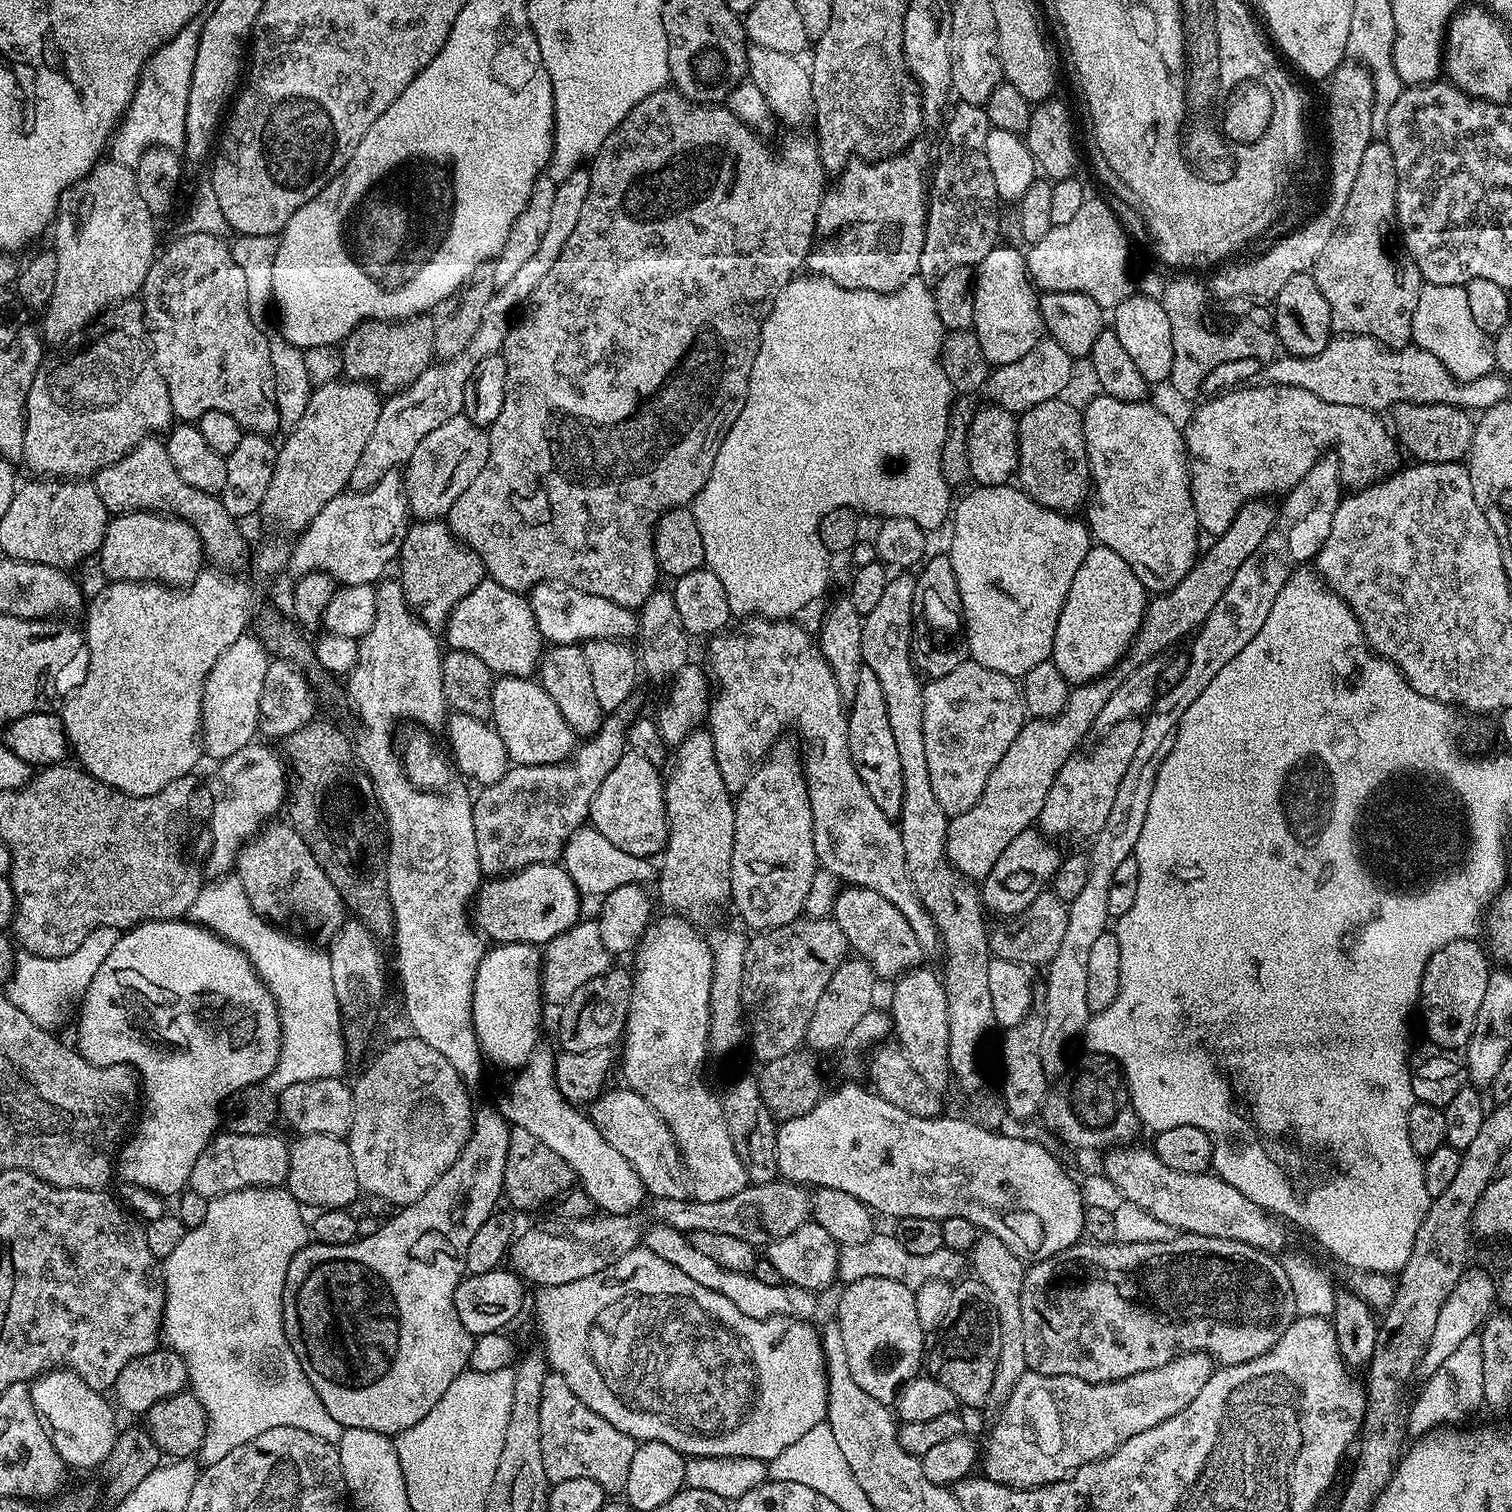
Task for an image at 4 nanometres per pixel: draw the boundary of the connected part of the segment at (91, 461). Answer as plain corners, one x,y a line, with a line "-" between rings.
136,298
122,300
95,321
96,333
85,348
69,356
41,359
24,403
23,463
36,471
33,473
44,478
88,478
101,468
117,464
141,440
173,427
170,394
152,360
143,326
143,303

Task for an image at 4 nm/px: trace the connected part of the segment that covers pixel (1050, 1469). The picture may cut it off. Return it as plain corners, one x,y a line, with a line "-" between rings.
1185,1352
1177,1354
1161,1368
1145,1368
1143,1372
1128,1376
1124,1380
1109,1380
1107,1384
1091,1384
1082,1378
1074,1378
1073,1376
1043,1376
1031,1370
1024,1373
1023,1378
1016,1383
1008,1399
1004,1401
999,1409
1000,1417
996,1420
996,1425
992,1428
992,1433
988,1436
988,1445
982,1448
982,1468
984,1464
983,1475
987,1479
994,1481
996,1484
1004,1484
1008,1488
1038,1488
1042,1484
1053,1484
1055,1480
1063,1480
1069,1474
1076,1471
1084,1464
1090,1464
1093,1460
1100,1459
1101,1456
1107,1456
1119,1444
1124,1444
1134,1434
1142,1434
1142,1430
1150,1430
1154,1426
1158,1426
1158,1422
1162,1422
1166,1418
1170,1418
1174,1414
1182,1411
1190,1402
1194,1402
1194,1398
1198,1394
1198,1390
1202,1390
1202,1386
1206,1386
1206,1382
1211,1378
1214,1371
1213,1357
1207,1352

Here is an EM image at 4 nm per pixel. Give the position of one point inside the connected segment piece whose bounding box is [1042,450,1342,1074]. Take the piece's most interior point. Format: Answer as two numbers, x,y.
1302,524

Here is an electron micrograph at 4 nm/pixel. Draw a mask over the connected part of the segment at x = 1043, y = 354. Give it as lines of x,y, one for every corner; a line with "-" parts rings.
1042,338
1036,343
1034,350
1018,358
1018,362
993,367
984,383
982,396
985,396
985,401
997,404
1010,413
1023,414
1038,406
1038,402
1057,399
1063,393
1060,391
1072,380
1072,364
1073,356
1062,350
1058,342

